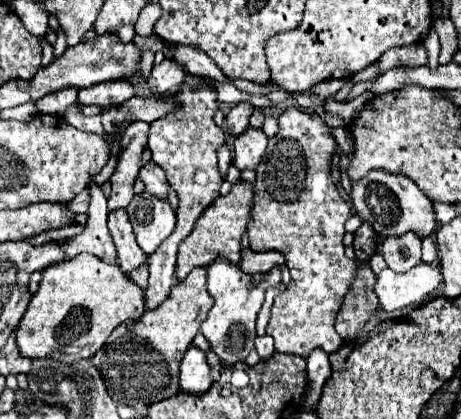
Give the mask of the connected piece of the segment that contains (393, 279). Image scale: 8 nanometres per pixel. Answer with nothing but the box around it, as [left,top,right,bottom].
[375,264,443,312]

